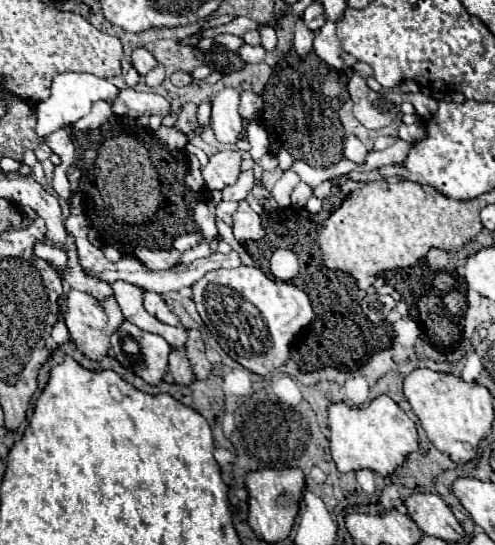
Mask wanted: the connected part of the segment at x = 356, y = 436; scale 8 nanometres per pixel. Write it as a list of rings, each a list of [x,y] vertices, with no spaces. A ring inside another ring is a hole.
[[[387,395],[371,401],[369,407],[351,409],[345,403],[329,407],[329,429],[331,429],[331,457],[339,473],[357,469],[371,469],[383,477],[393,475],[409,453],[417,451],[417,427],[405,415],[405,411]]]

